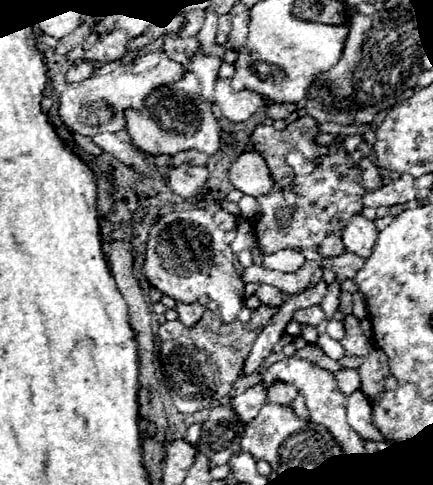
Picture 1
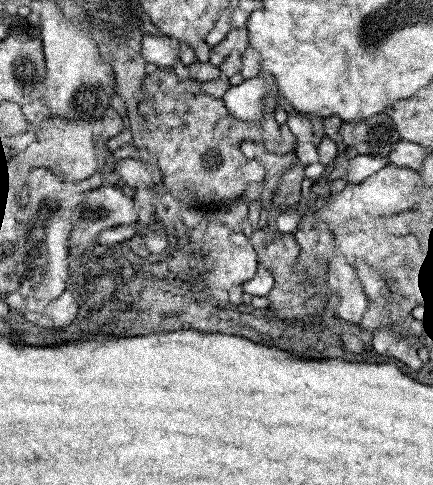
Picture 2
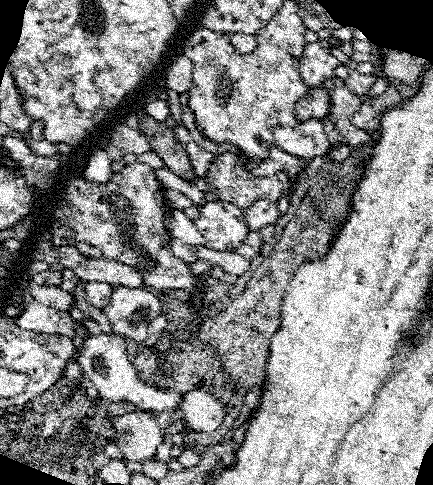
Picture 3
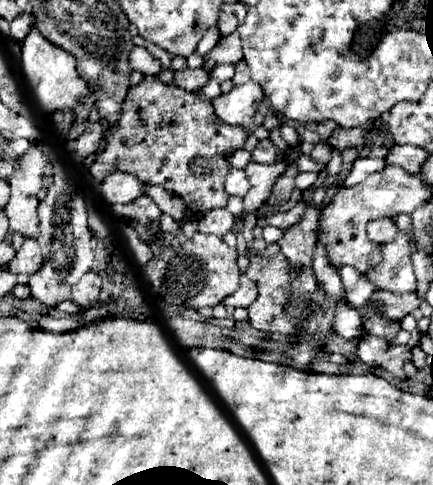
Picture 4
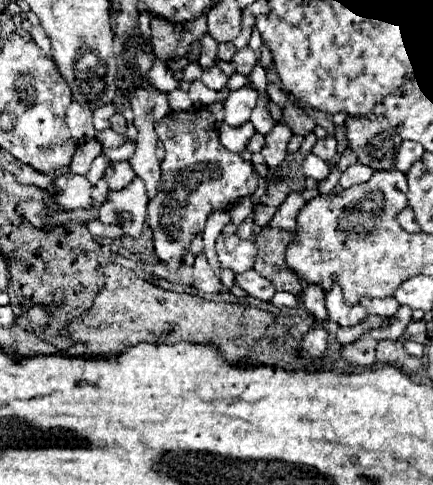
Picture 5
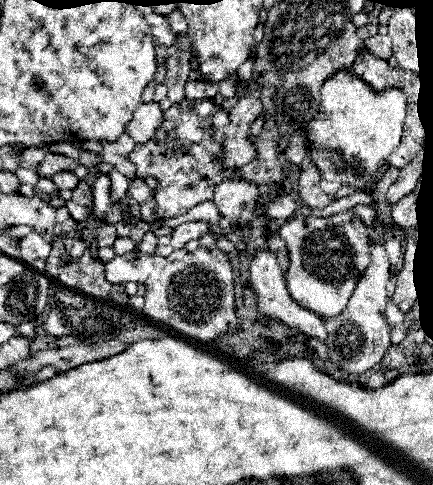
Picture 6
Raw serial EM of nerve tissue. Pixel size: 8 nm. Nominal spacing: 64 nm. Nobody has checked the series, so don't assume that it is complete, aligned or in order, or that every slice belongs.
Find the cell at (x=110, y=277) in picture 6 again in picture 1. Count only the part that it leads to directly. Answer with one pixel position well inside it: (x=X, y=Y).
(x=187, y=257)

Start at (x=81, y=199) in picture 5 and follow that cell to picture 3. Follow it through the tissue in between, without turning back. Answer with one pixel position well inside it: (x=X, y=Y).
(x=103, y=361)

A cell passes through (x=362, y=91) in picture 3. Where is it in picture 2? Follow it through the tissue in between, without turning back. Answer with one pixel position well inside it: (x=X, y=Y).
(x=410, y=328)

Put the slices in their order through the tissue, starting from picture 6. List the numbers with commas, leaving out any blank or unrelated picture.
6, 1, 4, 2, 3, 5

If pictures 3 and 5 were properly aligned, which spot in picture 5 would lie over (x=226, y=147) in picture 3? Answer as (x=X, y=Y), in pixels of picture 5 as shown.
(x=305, y=237)

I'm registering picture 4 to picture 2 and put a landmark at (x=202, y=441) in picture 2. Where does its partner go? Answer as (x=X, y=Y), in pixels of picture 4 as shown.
(x=219, y=428)

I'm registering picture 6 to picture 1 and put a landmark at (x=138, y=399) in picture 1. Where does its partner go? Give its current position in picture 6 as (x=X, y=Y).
(x=83, y=364)

